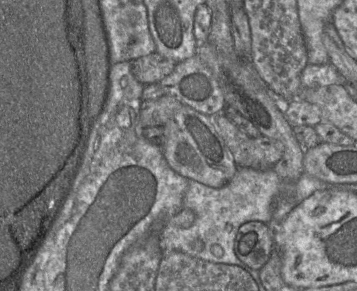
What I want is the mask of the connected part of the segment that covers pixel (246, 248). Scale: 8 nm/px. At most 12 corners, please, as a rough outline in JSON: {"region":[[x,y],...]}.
{"region":[[261,221],[238,229],[234,251],[260,270],[273,249],[273,228]]}

